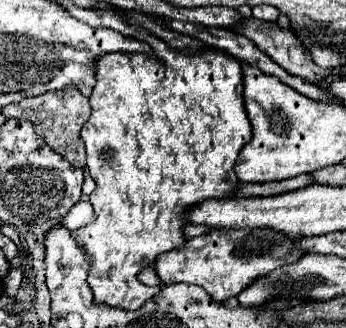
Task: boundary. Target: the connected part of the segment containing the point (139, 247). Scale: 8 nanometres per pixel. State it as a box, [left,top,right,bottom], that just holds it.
[72,39,252,311]

